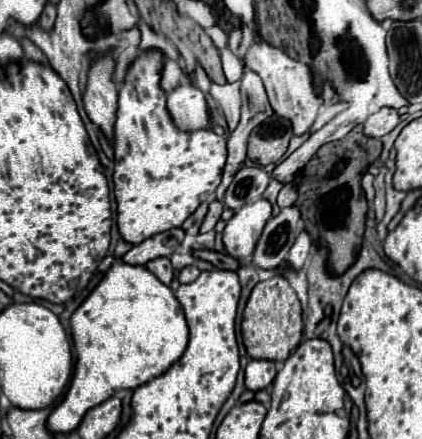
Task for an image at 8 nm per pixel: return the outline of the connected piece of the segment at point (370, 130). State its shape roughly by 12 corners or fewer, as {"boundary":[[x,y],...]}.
{"boundary":[[393,108],[365,120],[369,138],[383,138],[399,124]]}

